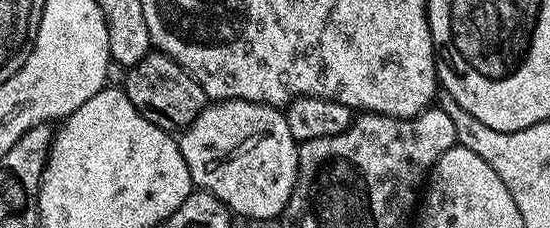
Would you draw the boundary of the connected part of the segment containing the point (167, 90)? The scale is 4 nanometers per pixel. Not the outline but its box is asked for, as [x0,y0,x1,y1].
[125,52,209,132]

